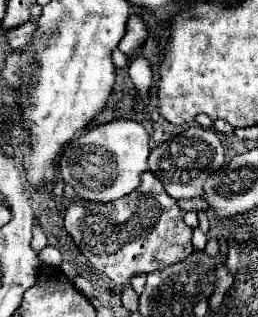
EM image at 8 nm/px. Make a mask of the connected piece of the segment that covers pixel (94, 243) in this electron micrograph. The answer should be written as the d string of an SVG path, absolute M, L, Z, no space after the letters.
M145 172L141 186L133 194L127 194L125 198L107 204L83 200L71 204L65 212L65 228L71 234L77 248L89 258L89 262L117 284L127 284L137 274L149 274L165 266L171 266L193 252L191 244L193 230L183 222L183 212L179 210L177 202L169 198L169 194L165 194L163 184L151 172Z

